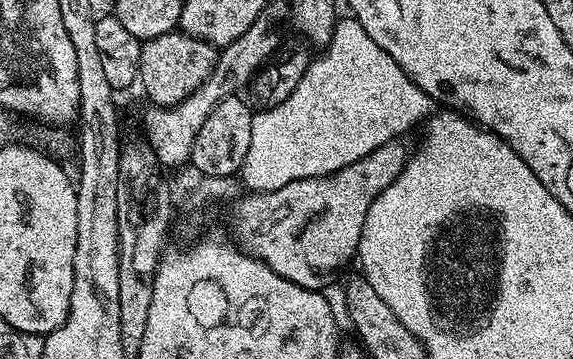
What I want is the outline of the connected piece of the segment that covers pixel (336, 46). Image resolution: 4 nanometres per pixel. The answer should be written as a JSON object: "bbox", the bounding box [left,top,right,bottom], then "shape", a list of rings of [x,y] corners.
{"bbox":[265,16,435,178],"shape":[[[352,16],[338,17],[337,25],[333,28],[331,40],[320,51],[321,54],[312,59],[295,92],[283,100],[283,104],[275,104],[269,109],[269,142],[265,142],[265,150],[269,154],[289,154],[289,158],[301,158],[301,154],[309,154],[309,177],[318,178],[324,174],[333,174],[337,170],[342,170],[350,166],[355,160],[375,152],[383,144],[400,139],[401,134],[405,134],[420,118],[425,118],[429,114],[429,109],[435,106],[432,98],[423,92],[363,32],[363,24],[359,24]]]}

